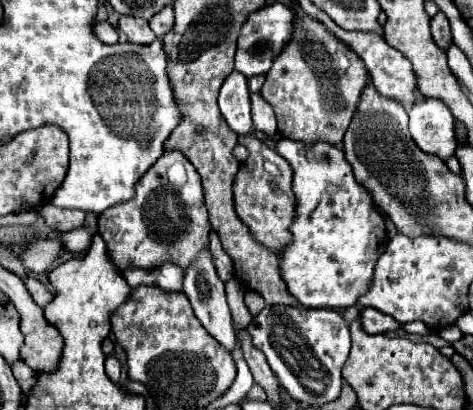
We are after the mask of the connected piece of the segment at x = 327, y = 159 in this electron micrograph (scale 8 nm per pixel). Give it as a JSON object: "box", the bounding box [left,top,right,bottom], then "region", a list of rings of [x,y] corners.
{"box":[275,139,387,307],"region":[[[279,139],[275,151],[293,167],[297,197],[293,243],[279,255],[287,289],[305,307],[351,307],[367,291],[375,263],[387,247],[385,221],[367,189],[363,189],[347,163],[343,149],[329,143],[305,145]]]}

